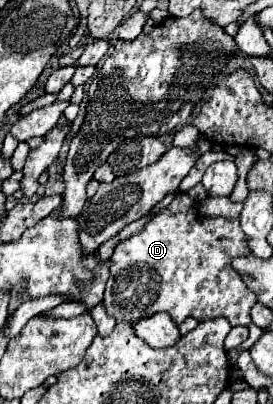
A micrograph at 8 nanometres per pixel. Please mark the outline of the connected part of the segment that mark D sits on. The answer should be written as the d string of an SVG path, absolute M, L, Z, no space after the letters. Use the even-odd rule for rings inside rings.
M179 192L167 208L149 216L147 224L137 234L115 246L103 304L107 314L111 314L117 322L133 324L139 318L147 318L147 314L167 312L175 324L181 324L189 316L199 322L223 316L229 320L231 326L251 324L249 310L257 302L257 298L255 294L251 294L251 290L247 290L237 270L231 266L233 258L251 254L247 244L248 236L243 233L239 219L201 216L197 206L197 200L189 198L185 192Z

